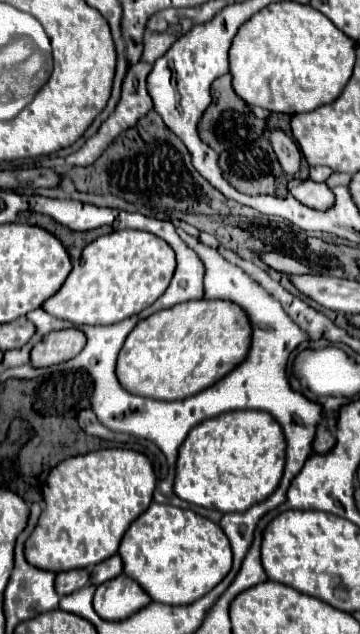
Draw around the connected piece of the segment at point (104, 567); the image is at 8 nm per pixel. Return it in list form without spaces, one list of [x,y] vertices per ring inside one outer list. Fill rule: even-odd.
[[[112,556],[112,558],[108,558],[108,560],[100,562],[100,564],[96,564],[96,566],[92,568],[92,582],[90,582],[90,584],[100,586],[100,584],[108,582],[110,578],[120,576],[120,574],[122,574],[122,570],[124,570],[122,558],[120,558],[120,556]]]

